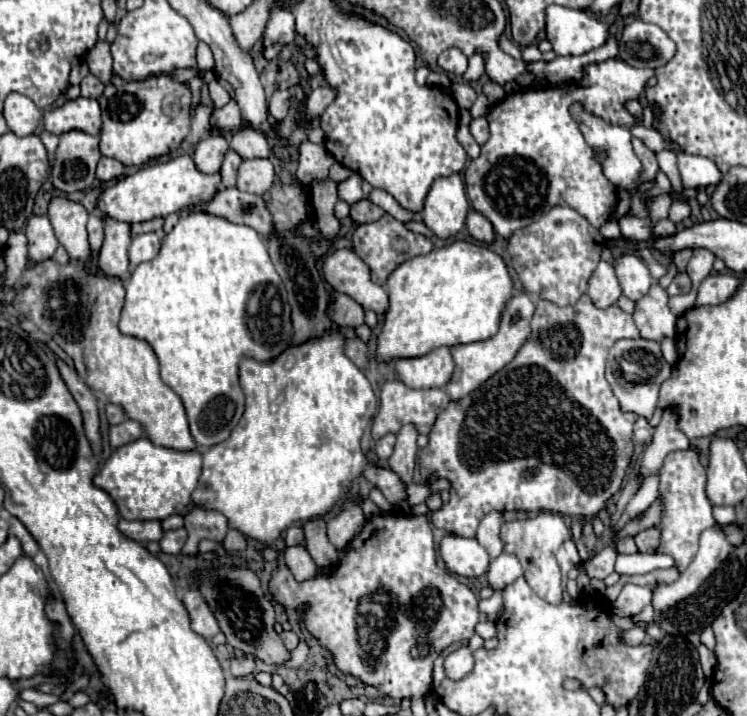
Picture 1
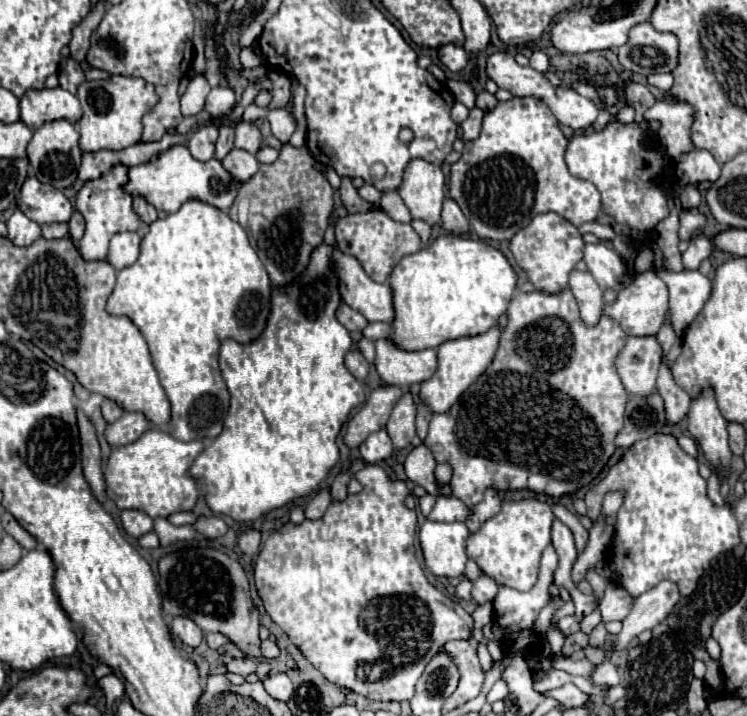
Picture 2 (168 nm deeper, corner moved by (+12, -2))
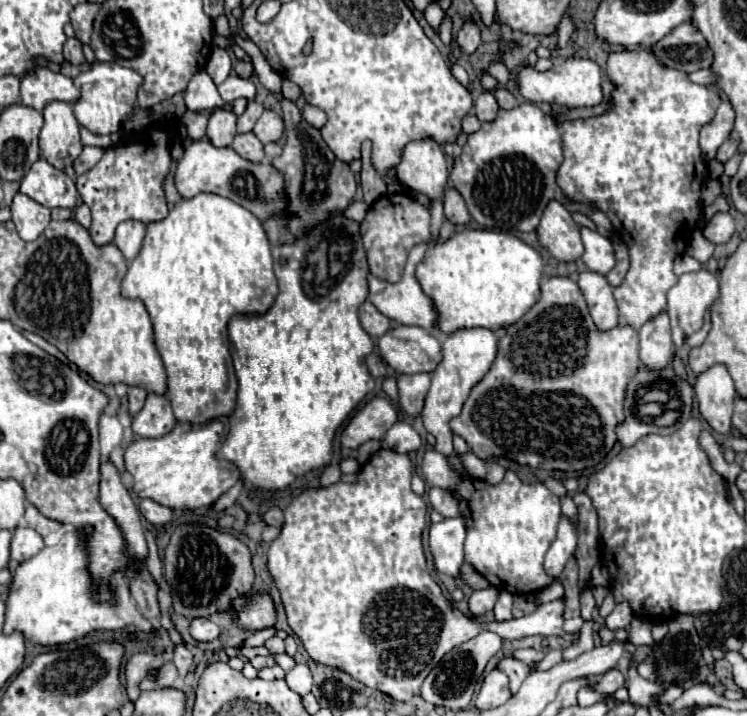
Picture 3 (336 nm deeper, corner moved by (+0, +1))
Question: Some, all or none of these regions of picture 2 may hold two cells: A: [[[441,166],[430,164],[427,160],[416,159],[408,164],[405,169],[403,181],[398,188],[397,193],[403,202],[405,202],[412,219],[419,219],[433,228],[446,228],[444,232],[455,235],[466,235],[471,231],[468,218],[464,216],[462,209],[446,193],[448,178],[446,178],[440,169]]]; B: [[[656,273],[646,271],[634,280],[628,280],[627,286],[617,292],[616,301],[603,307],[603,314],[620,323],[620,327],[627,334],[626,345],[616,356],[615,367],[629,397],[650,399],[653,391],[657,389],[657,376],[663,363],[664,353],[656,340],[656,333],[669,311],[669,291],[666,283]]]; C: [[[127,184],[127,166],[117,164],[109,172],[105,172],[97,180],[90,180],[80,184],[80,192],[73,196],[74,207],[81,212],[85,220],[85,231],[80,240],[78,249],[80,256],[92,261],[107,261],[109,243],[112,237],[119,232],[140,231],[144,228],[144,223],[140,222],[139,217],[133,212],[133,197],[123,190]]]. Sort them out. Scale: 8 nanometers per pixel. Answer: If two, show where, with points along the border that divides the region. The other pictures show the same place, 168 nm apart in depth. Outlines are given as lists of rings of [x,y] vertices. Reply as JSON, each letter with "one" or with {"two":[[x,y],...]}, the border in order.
{"A":{"two":[[447,195],[442,203],[440,226]]},"B":{"two":[[627,337],[629,335],[653,335],[655,337]]},"C":"one"}

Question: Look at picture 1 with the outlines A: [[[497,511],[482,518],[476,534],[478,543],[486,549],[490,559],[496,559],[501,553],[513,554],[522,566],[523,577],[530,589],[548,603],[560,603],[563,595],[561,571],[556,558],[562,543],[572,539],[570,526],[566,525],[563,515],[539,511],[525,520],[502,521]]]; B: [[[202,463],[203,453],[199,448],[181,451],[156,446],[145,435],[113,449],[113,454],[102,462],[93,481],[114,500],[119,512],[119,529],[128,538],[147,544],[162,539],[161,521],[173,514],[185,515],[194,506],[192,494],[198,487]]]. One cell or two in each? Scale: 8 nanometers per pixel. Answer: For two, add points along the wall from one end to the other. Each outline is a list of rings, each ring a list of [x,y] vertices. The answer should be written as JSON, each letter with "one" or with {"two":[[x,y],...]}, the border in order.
{"A":{"two":[[500,521],[498,533],[503,544],[503,552]]},"B":{"two":[[119,517],[127,519],[158,519],[160,521]]}}

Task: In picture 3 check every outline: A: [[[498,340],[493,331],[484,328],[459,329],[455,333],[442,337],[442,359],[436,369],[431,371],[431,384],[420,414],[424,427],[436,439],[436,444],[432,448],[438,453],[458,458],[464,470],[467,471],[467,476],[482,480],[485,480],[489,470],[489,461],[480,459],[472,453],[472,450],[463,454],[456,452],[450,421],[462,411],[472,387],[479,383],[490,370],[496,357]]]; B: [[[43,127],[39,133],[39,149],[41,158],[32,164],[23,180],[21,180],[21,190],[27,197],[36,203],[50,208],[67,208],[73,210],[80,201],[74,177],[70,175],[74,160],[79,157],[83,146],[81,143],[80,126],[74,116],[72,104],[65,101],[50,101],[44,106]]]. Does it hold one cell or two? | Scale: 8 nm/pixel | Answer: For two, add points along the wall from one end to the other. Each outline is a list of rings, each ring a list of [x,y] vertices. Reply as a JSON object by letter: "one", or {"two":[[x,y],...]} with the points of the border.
{"A":"one","B":{"two":[[41,158],[43,157],[50,164],[68,171]]}}

